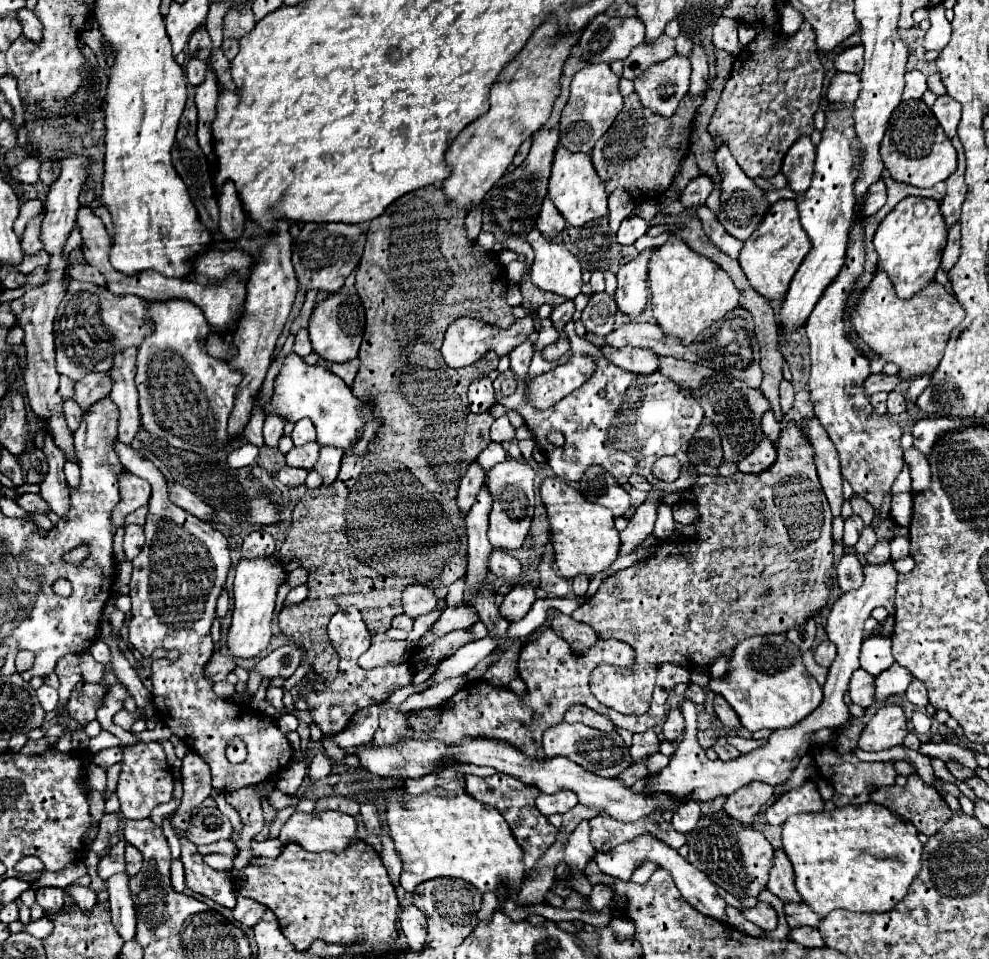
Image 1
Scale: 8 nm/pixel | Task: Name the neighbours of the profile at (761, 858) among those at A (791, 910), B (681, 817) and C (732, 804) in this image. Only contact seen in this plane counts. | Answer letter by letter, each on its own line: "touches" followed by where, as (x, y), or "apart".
A: apart
B: touches (694, 826)
C: touches (735, 819)

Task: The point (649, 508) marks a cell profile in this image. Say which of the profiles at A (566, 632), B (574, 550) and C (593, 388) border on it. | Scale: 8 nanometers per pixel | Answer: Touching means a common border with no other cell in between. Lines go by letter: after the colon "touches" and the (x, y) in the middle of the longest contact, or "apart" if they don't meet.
A: apart
B: touches (620, 544)
C: touches (658, 487)

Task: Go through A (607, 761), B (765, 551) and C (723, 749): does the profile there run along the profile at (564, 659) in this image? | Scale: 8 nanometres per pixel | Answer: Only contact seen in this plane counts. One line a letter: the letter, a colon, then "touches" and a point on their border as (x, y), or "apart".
A: touches (546, 728)
B: touches (628, 666)
C: apart

